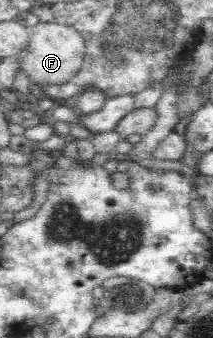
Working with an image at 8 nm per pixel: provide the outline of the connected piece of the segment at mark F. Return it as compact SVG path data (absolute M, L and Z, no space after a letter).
M39 22L29 29L29 37L28 52L19 59L19 63L31 85L35 84L41 90L49 85L61 85L79 72L86 53L79 32L55 22Z

